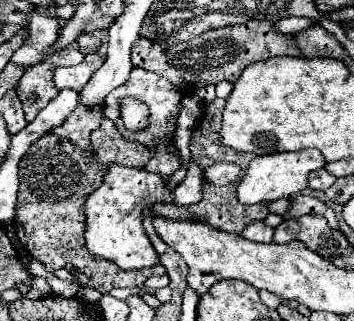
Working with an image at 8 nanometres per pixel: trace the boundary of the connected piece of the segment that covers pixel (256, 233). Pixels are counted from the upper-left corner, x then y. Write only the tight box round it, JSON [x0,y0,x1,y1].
[243,220,273,242]

